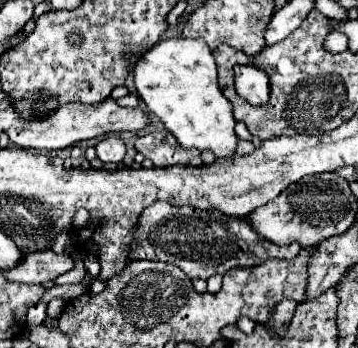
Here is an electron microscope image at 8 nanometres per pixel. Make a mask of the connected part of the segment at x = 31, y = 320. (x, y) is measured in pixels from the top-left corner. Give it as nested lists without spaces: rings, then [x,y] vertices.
[[[37,302],[35,306],[31,306],[31,310],[27,312],[27,324],[29,326],[37,326],[45,320],[45,310],[47,310],[47,304],[43,302]]]

